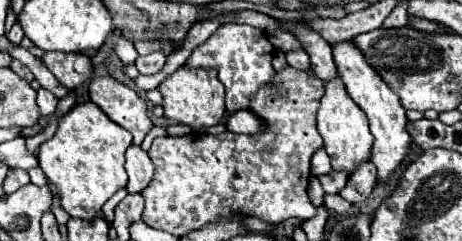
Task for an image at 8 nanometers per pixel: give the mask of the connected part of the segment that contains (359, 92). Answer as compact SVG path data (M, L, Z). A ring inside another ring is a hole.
M354 40L334 42L332 44L332 56L334 56L338 74L340 74L342 82L344 82L344 88L346 88L348 96L364 110L364 114L370 120L370 132L374 134L372 162L378 168L378 178L380 180L386 180L400 166L400 162L406 158L406 154L408 154L408 150L412 146L410 134L406 130L406 124L408 124L406 110L402 108L398 96L378 76L378 72L372 70L372 66L366 62L362 50L356 48Z

